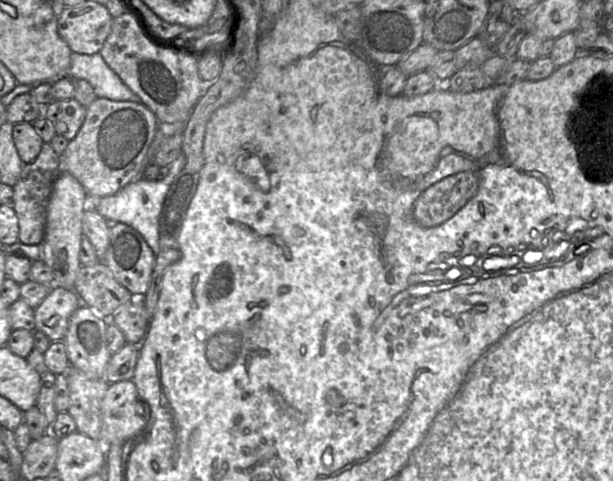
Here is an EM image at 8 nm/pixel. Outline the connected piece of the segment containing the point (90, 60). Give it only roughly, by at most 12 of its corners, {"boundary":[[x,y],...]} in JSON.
{"boundary":[[100,52],[72,53],[64,78],[98,98],[140,102]]}

